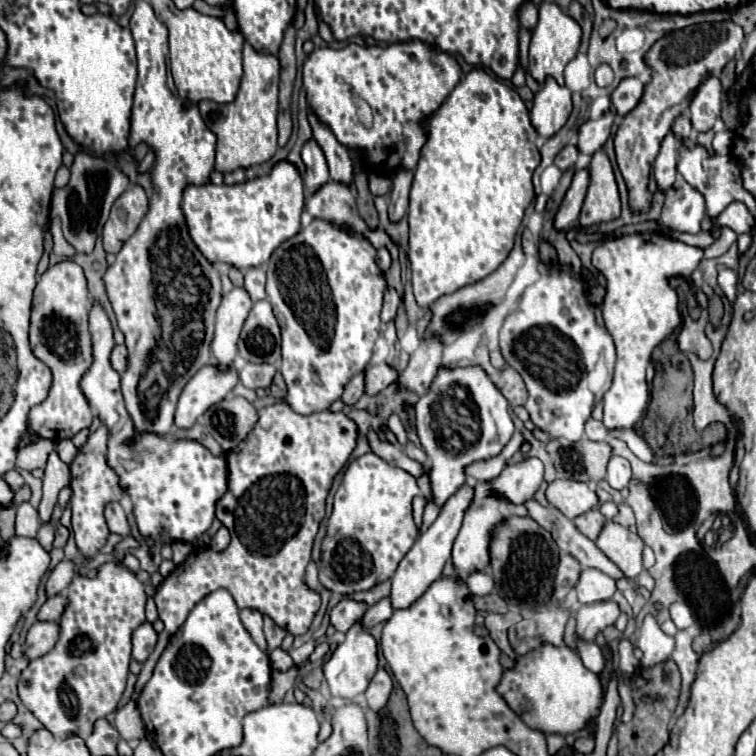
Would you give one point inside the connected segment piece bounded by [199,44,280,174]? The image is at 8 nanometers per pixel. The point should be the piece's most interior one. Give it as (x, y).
(246, 130)

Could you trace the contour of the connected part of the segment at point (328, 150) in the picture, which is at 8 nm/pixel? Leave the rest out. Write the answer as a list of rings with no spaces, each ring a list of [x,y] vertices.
[[[309,112],[309,122],[311,122],[317,144],[325,152],[331,180],[355,190],[355,186],[353,186],[353,162],[351,162],[349,150],[337,142],[333,132],[325,124],[321,124],[313,112]]]

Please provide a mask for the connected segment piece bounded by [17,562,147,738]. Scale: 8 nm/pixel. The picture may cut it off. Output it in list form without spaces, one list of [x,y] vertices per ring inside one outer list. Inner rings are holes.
[[[119,562],[101,564],[95,578],[77,576],[71,582],[67,590],[67,606],[59,618],[57,644],[45,656],[31,660],[21,672],[17,684],[17,692],[25,708],[29,708],[33,716],[57,738],[67,738],[69,734],[87,738],[93,730],[93,724],[117,708],[129,674],[131,634],[145,622],[145,600],[145,586]]]

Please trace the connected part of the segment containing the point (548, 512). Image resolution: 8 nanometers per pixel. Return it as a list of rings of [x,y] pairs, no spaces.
[[[535,498],[527,500],[525,508],[527,508],[529,516],[541,528],[551,532],[557,546],[563,552],[569,552],[573,558],[577,558],[583,568],[597,568],[611,578],[623,576],[621,570],[595,546],[595,542],[591,542],[587,536],[583,536],[575,528],[575,524],[567,516],[563,516],[559,510],[555,510],[553,506],[541,506]]]

